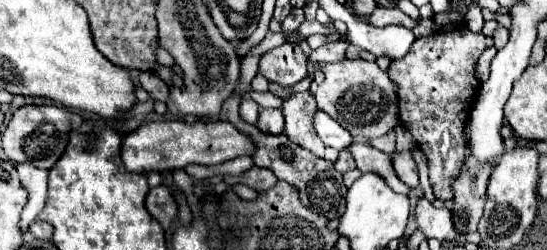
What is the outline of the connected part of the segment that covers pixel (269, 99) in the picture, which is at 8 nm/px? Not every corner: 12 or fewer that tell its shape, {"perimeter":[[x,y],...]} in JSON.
{"perimeter":[[249,90],[261,108],[281,108],[281,100],[271,92],[259,94]]}

